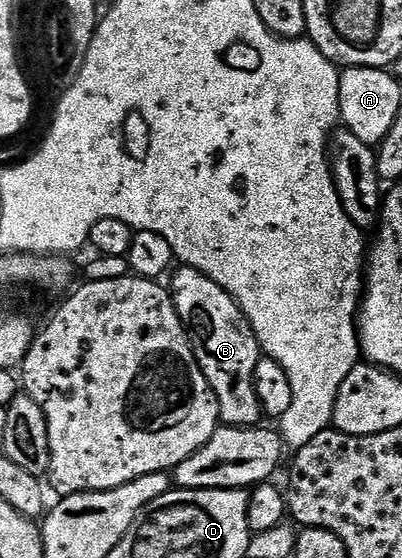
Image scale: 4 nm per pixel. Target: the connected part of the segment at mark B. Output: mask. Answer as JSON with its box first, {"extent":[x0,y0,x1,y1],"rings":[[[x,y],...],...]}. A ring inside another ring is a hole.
{"extent":[169,266,264,427],"rings":[[[180,266],[178,270],[170,276],[169,290],[197,361],[217,397],[220,420],[229,427],[254,427],[264,418],[255,392],[255,370],[261,358],[257,337],[243,310],[217,281],[192,267]]]}

